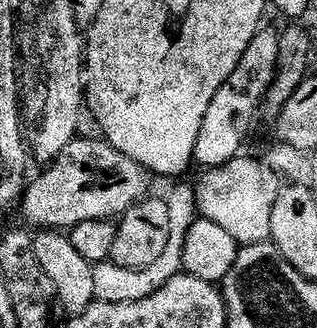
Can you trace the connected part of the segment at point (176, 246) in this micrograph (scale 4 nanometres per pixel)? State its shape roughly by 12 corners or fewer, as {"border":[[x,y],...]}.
{"border":[[174,181],[167,247],[147,268],[93,266],[96,301],[145,299],[182,271],[186,233],[196,222],[195,188]]}

